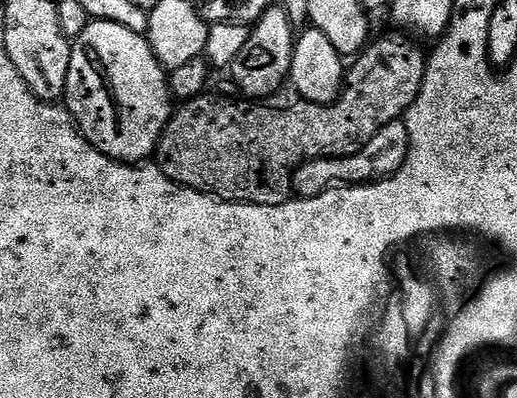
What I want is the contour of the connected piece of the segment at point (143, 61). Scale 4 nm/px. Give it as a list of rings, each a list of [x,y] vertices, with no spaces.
[[[90,21],[83,36],[72,43],[72,48],[63,102],[82,136],[116,162],[141,164],[152,159],[173,116],[175,99],[169,91],[169,75],[150,48],[148,37],[131,32],[131,28],[123,28],[123,24]]]

